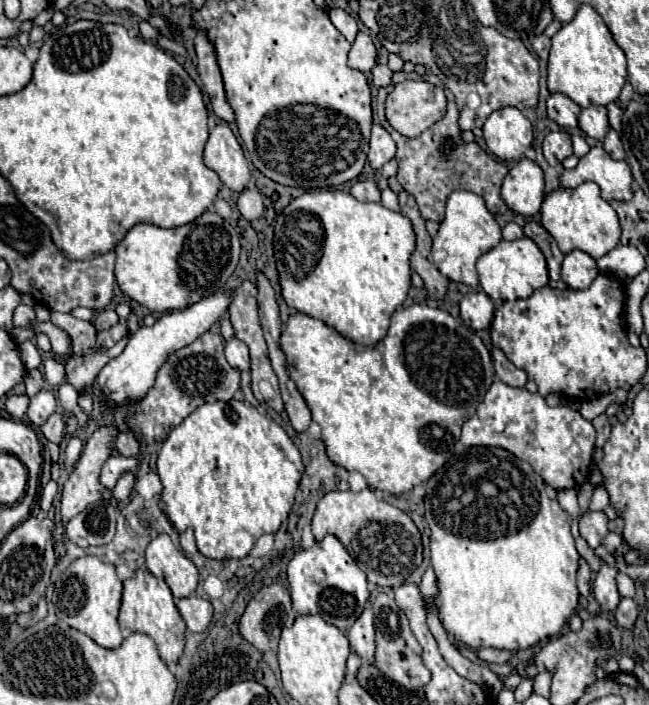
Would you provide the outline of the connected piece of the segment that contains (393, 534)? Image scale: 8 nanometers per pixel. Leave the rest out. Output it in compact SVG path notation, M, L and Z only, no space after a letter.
M365 488L361 492L329 492L317 502L317 510L311 522L315 540L323 540L325 534L333 534L347 548L357 566L367 574L367 580L379 586L397 588L411 572L421 564L421 532L413 520L399 508L377 500L377 496Z

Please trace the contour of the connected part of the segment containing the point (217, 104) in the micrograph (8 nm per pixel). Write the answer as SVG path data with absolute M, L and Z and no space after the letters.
M199 28L197 36L195 36L195 52L197 52L197 70L199 70L199 76L201 76L205 90L209 94L213 112L223 120L233 122L235 114L233 114L231 106L227 104L227 96L225 96L219 66L217 66L215 50L207 38L207 30L203 30L203 28Z

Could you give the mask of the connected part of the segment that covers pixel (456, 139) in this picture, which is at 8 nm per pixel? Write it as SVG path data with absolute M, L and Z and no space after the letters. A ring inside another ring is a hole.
M395 72L393 74L393 82L385 88L379 88L377 94L377 116L381 126L391 134L391 138L397 144L397 162L399 162L399 172L397 172L397 180L401 182L401 186L417 200L419 212L425 220L435 220L441 222L445 216L445 204L447 204L447 196L455 190L469 190L479 194L485 200L485 206L491 214L505 214L507 212L507 204L501 200L499 190L501 190L501 182L507 176L509 168L495 160L493 156L489 156L477 142L463 142L461 140L461 128L457 124L459 120L459 110L455 104L455 98L451 94L451 90L435 76L435 74L423 74L419 76L417 72ZM413 78L413 80L425 80L431 84L437 84L439 88L445 88L445 96L447 96L447 112L443 116L443 120L435 122L431 128L427 128L425 132L421 132L417 138L407 138L399 132L395 132L395 128L391 128L391 124L385 118L385 98L387 94L395 88L395 84Z

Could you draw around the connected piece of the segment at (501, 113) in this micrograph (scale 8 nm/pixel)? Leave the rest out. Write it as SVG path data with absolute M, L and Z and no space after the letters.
M507 106L487 118L483 124L483 138L497 158L517 162L533 142L533 128L521 110Z

